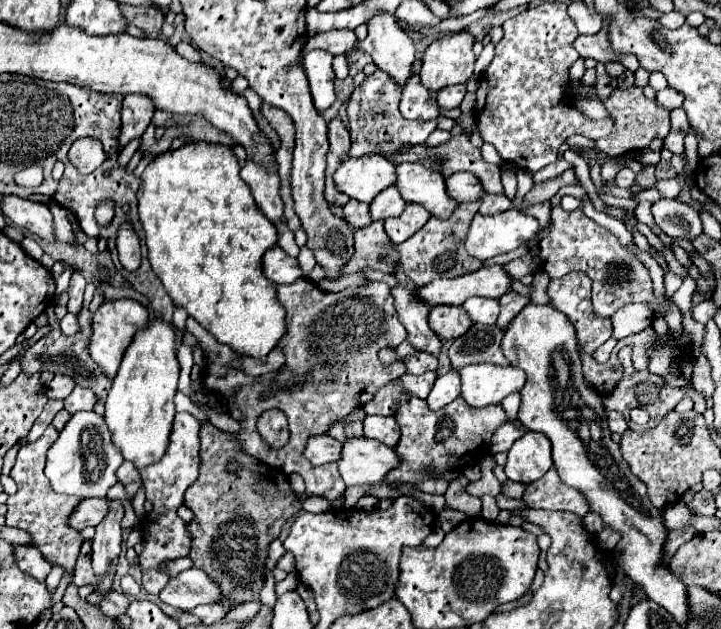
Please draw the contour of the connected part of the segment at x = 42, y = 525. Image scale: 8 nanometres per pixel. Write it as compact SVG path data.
M48 425L44 435L28 445L22 445L16 457L16 463L10 471L10 477L16 481L18 491L8 497L8 513L6 513L6 525L26 531L32 537L32 545L44 555L44 559L54 567L62 567L64 573L74 571L76 557L82 547L82 533L76 531L70 525L70 517L76 511L80 497L66 497L54 493L50 487L50 481L44 475L44 463L46 463L46 451L52 447L52 443L58 439L58 429L54 425Z

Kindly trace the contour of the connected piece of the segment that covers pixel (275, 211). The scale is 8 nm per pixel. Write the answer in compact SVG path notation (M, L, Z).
M250 161L240 171L240 177L250 185L252 197L258 209L268 217L268 221L276 223L282 219L282 199L280 199L280 177L278 173L268 173L264 167L258 167Z

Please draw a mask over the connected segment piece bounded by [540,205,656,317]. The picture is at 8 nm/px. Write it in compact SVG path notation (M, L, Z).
M558 207L552 209L552 229L546 239L542 239L544 269L550 277L564 277L568 271L584 271L592 279L594 287L594 313L598 317L610 317L626 303L648 301L656 309L656 297L652 291L652 279L648 269L626 251L618 239L592 219L588 219L582 209L566 213Z

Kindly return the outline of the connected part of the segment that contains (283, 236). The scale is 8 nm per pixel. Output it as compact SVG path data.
M276 223L276 229L278 229L278 243L280 243L280 247L290 255L290 257L298 257L298 253L300 253L300 247L296 245L296 241L294 241L294 233L288 229L288 227L284 227L282 223Z

